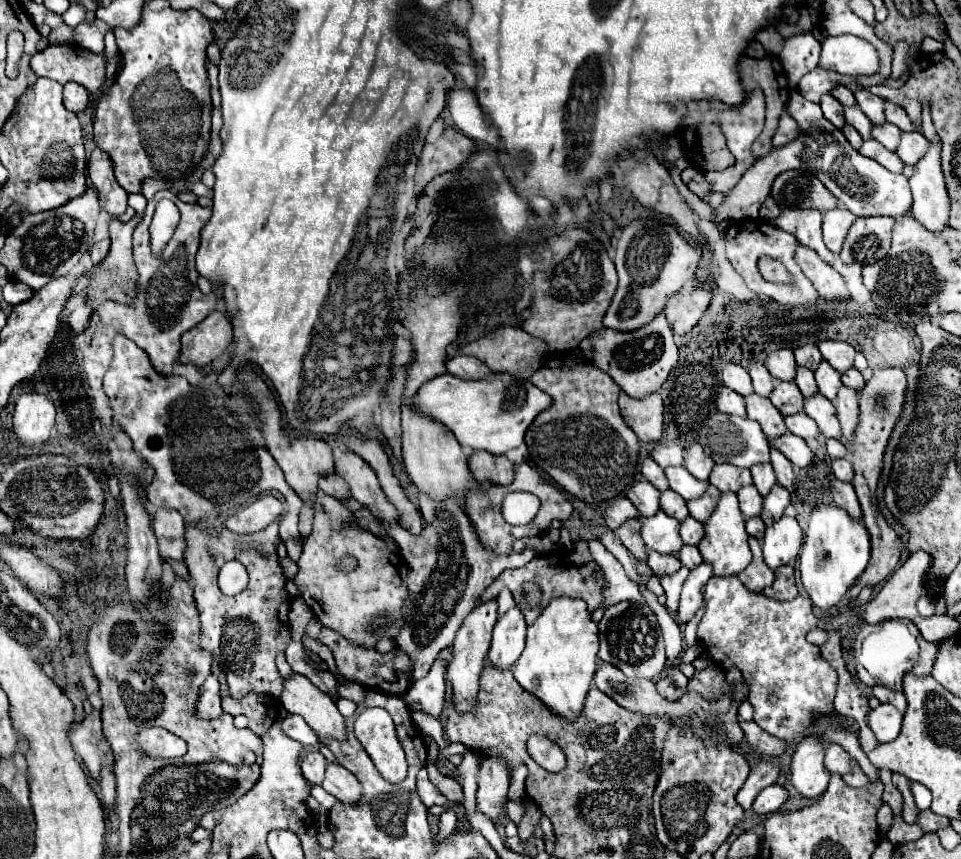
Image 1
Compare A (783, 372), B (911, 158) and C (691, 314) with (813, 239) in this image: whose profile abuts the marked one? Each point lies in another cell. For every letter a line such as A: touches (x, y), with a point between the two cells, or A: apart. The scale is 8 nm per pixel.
A: apart
B: apart
C: apart

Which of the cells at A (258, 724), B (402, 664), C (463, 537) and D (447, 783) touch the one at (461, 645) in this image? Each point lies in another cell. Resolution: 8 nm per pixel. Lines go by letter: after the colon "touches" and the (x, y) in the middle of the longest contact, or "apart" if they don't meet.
A: apart
B: apart
C: touches (462, 621)
D: apart

